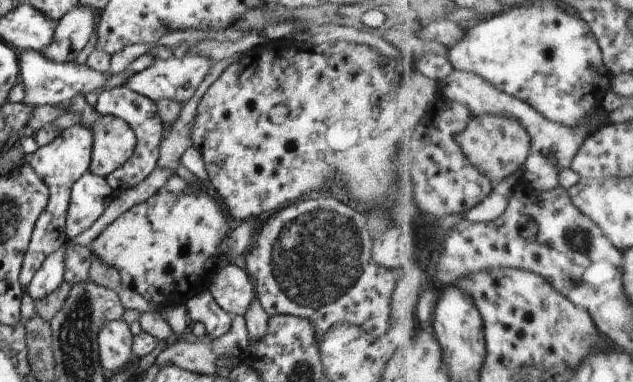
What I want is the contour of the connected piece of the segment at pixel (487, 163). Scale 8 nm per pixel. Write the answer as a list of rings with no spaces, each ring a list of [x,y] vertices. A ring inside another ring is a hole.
[[[505,115],[475,116],[471,125],[461,135],[461,143],[471,163],[489,179],[494,180],[495,184],[503,183],[517,171],[523,172],[534,146],[530,131],[527,131],[525,125],[519,119]]]

